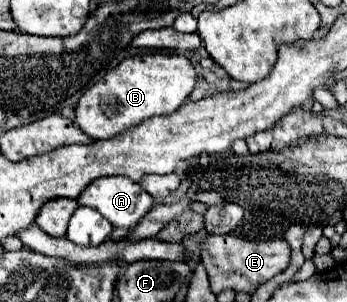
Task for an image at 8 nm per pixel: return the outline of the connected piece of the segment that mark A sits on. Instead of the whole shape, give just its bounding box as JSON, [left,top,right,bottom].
[78,177,154,229]

